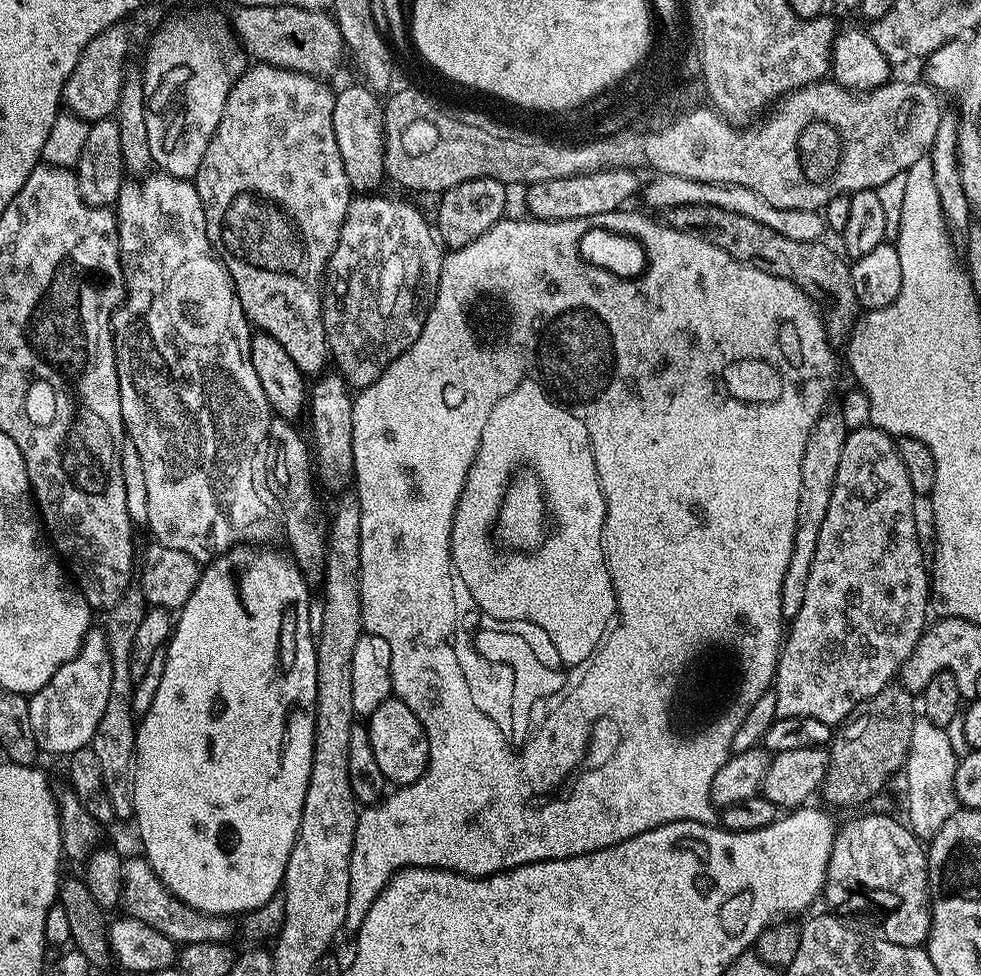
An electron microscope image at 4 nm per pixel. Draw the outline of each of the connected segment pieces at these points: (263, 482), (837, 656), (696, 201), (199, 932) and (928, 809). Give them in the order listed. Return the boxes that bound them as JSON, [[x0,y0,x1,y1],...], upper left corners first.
[[112,170,282,562],[774,426,930,726],[641,173,826,241],[119,854,233,946],[902,715,958,841]]

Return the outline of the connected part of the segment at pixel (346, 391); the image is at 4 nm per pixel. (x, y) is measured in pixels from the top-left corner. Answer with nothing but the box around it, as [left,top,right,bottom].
[306,370,354,494]

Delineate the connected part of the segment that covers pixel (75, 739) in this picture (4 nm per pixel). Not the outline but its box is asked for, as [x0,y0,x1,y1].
[30,630,112,758]

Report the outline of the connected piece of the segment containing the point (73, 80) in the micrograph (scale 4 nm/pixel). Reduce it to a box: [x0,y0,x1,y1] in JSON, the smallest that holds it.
[63,26,128,122]

